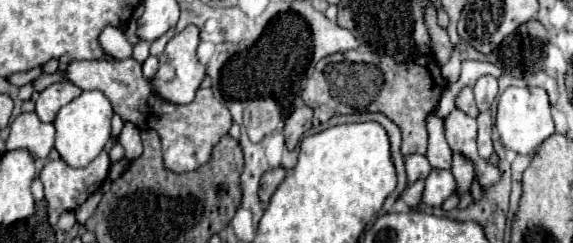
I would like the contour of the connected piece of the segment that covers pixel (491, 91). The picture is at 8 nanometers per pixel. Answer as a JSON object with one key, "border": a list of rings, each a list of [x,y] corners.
{"border":[[[484,75],[476,81],[474,85],[474,95],[476,95],[476,105],[480,111],[486,111],[490,109],[494,97],[498,95],[498,83],[496,83],[496,77],[492,75]]]}

